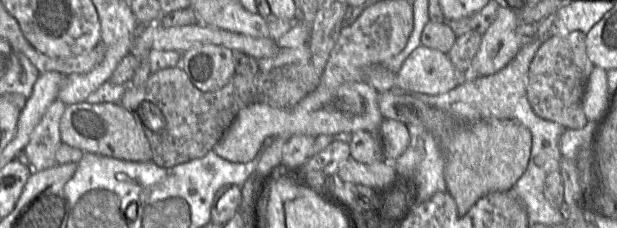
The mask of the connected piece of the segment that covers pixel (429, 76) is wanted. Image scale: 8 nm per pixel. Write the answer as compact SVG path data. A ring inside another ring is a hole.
M418 46L403 62L396 74L396 87L428 95L446 93L470 78L468 71L456 68L448 55Z

